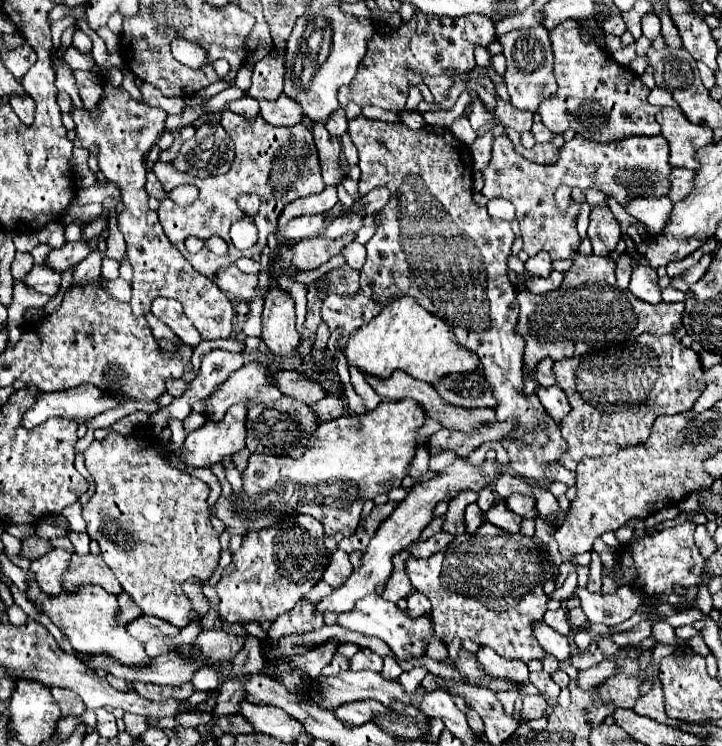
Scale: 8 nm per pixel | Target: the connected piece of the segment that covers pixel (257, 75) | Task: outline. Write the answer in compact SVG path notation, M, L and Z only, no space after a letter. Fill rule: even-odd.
M276 50L274 56L270 54L270 56L264 56L264 60L256 62L248 96L258 98L258 100L260 98L274 100L282 92L284 74L286 74L284 58L286 58L286 50Z

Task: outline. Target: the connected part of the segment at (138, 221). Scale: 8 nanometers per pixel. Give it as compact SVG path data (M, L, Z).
M108 78L102 82L102 90L104 92L98 102L98 110L100 110L98 118L90 116L88 110L80 110L80 108L72 112L72 120L76 124L74 146L86 150L96 146L98 148L96 156L102 174L108 180L116 182L118 188L122 190L124 210L118 214L118 230L126 240L126 256L130 258L134 268L132 300L130 300L132 312L136 316L142 316L150 312L150 304L154 298L158 296L174 298L180 300L184 314L188 316L188 320L192 320L202 340L230 338L232 318L234 318L234 308L230 304L230 298L212 280L196 272L188 260L184 260L178 248L164 236L158 214L148 208L148 194L144 190L146 184L144 156L164 132L164 120L168 114L160 108L152 108L146 106L144 102L134 100L124 88L112 86Z

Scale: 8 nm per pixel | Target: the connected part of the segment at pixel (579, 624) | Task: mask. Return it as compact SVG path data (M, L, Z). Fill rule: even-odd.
M572 608L572 610L568 610L568 622L570 622L570 626L576 628L576 630L588 626L588 618L586 618L586 614L584 614L580 608Z

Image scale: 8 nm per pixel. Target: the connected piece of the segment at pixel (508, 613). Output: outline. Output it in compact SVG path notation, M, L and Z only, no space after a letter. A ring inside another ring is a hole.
M484 522L472 534L458 534L444 552L426 560L408 558L404 566L414 590L430 600L434 632L444 646L458 638L490 646L506 660L542 658L544 650L532 634L532 622L542 620L546 612L548 596L542 584L554 578L554 568L534 540Z

